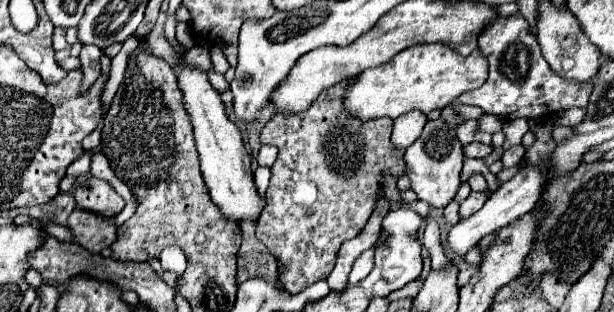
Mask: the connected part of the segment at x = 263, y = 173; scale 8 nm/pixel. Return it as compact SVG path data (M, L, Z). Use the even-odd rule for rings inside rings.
M258 166L258 168L256 168L256 172L254 172L254 180L256 186L260 188L260 196L264 196L268 188L268 180L270 180L270 168Z

